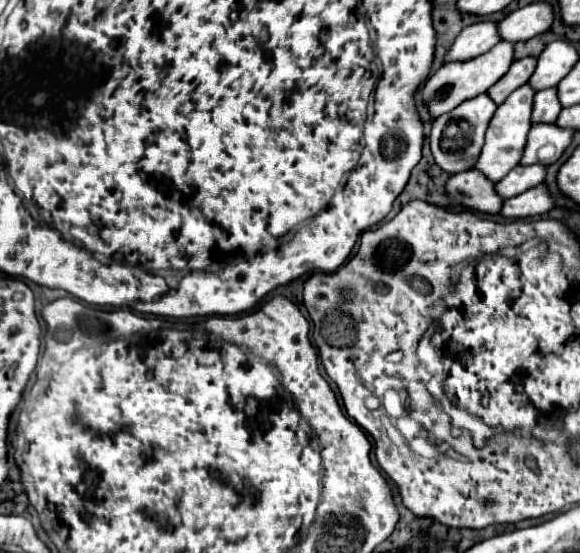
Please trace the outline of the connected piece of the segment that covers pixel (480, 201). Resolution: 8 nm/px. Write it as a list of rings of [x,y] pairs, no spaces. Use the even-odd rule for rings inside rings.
[[[475,168],[453,174],[447,182],[447,192],[453,196],[455,202],[471,210],[497,214],[503,206],[503,198],[495,194],[495,182],[483,178],[483,174],[477,172]]]

